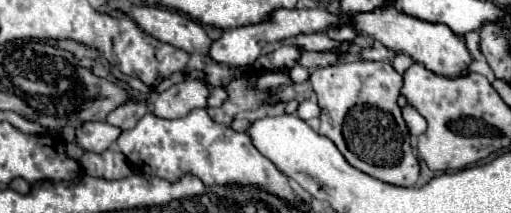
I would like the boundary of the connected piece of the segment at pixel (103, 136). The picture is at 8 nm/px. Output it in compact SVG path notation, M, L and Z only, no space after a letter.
M85 122L77 128L77 144L89 152L103 152L111 148L121 136L121 128L107 122Z

